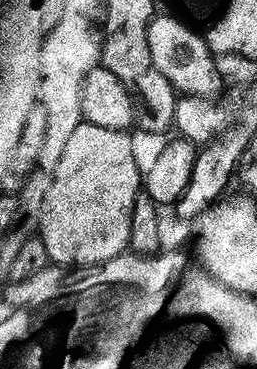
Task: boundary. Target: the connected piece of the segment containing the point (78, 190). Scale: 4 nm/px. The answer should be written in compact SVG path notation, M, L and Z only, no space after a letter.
M77 122L67 135L41 203L39 235L54 265L102 264L129 248L132 208L143 188L143 172L133 161L124 131Z

